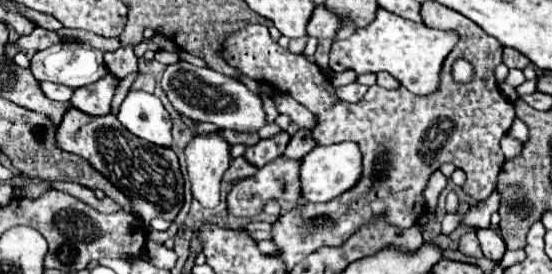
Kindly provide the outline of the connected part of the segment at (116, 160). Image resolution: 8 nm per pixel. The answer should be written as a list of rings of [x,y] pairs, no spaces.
[[[69,107],[63,113],[57,133],[61,149],[67,149],[69,153],[79,153],[117,189],[121,189],[133,201],[133,215],[137,215],[145,225],[149,225],[149,221],[155,217],[173,221],[181,211],[183,175],[179,171],[177,155],[171,147],[151,145],[149,141],[135,137],[113,115],[93,117],[81,113],[75,107]]]

